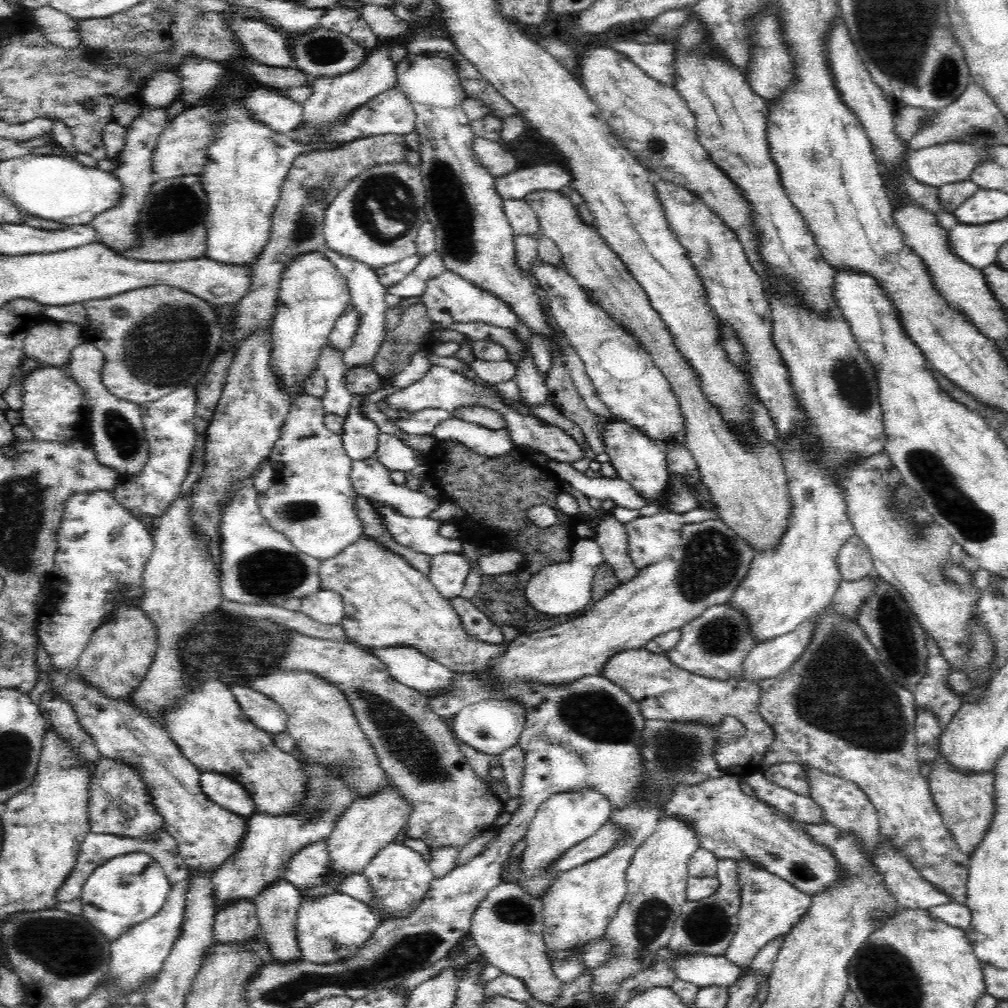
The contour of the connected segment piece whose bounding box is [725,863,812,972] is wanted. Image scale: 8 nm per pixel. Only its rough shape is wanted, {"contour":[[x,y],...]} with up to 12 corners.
{"contour":[[750,863],[738,930],[725,957],[754,967],[768,944],[786,938],[812,901]]}

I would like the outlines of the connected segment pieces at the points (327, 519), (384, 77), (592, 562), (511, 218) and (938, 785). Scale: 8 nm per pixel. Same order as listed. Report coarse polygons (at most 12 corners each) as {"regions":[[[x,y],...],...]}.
{"regions":[[[310,394],[290,407],[257,496],[321,561],[364,537],[344,439]],[[379,42],[356,70],[313,80],[302,104],[314,123],[398,89],[394,42]],[[578,538],[565,561],[532,574],[524,590],[538,613],[591,606],[598,541]],[[525,199],[502,200],[514,235],[539,234],[539,217]],[[941,756],[928,784],[971,859],[996,819],[996,774],[960,776]]]}

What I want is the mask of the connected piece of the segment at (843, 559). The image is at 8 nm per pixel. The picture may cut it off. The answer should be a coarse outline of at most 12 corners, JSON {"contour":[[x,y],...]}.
{"contour":[[849,536],[833,558],[841,581],[874,572],[869,548]]}

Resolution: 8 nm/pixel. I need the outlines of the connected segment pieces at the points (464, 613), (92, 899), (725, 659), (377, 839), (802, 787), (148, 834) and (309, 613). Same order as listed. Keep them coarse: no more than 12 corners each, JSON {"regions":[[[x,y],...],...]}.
{"regions":[[[450,600],[476,638],[504,643],[504,631],[475,601]],[[144,851],[101,866],[82,915],[112,943],[156,916],[172,885]],[[729,604],[681,628],[670,660],[714,680],[749,680],[755,647]],[[388,788],[350,802],[330,836],[325,873],[303,903],[342,894],[395,844],[411,808]],[[796,762],[774,764],[762,772],[768,782],[809,796],[805,773]],[[106,757],[90,782],[91,832],[167,834],[135,762]],[[319,590],[301,599],[299,611],[319,625],[338,626],[341,596]]]}

